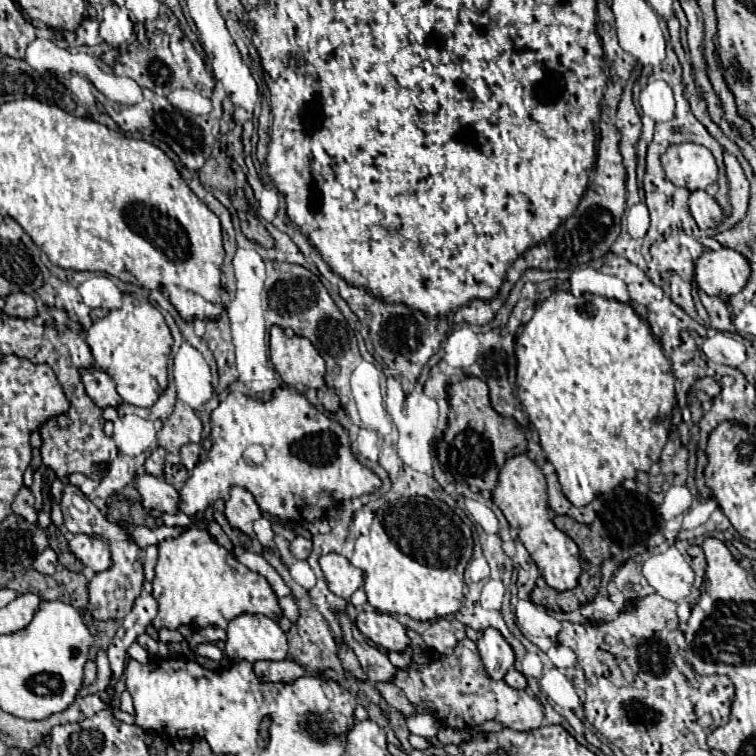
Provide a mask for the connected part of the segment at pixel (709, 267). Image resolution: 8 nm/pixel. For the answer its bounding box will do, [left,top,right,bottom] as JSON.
[696,248,750,300]

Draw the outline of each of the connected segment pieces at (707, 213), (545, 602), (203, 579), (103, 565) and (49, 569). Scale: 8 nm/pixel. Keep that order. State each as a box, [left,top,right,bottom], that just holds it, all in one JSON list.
[[688,190,724,230],[532,584,560,610],[152,528,282,630],[68,534,112,572],[34,548,58,574]]

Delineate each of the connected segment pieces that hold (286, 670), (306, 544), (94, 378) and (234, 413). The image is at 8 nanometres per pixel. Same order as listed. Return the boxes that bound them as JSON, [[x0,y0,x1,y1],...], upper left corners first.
[[254,658,318,682],[290,536,312,560],[82,368,122,408],[180,382,382,522]]

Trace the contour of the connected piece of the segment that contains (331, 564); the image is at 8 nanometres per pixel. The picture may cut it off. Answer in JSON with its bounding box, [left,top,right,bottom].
[320,552,364,600]

